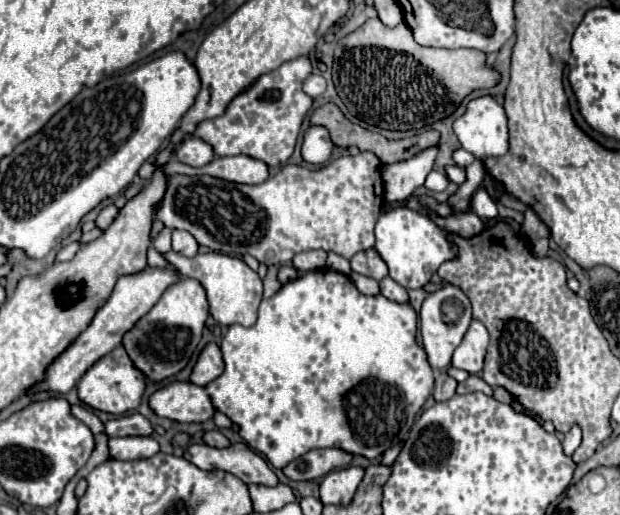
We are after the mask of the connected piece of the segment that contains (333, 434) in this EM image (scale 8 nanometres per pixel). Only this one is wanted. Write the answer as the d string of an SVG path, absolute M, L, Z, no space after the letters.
M329 269L309 271L309 273L299 275L293 281L285 283L279 289L279 293L275 293L273 297L263 299L259 305L257 323L253 327L247 327L247 329L243 325L229 327L229 331L221 343L225 369L223 369L221 377L213 379L205 387L205 391L209 393L213 407L217 411L225 413L235 425L239 425L241 439L253 451L263 455L275 469L283 469L285 465L289 465L289 461L301 457L309 449L323 449L323 447L339 447L353 455L363 455L367 459L375 459L375 457L381 457L389 447L407 439L407 433L409 433L417 413L421 411L423 403L427 401L427 397L433 391L433 369L425 357L425 351L419 347L415 335L417 335L417 313L409 303L401 305L397 301L389 301L383 295L373 295L373 297L361 295L347 275L341 275L341 273L335 273Z

